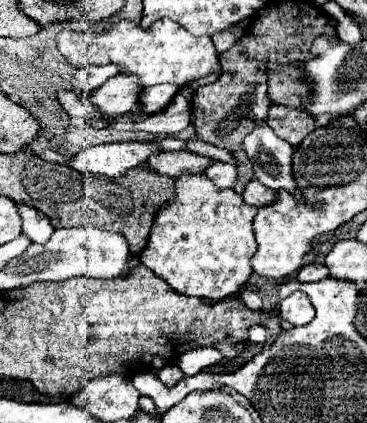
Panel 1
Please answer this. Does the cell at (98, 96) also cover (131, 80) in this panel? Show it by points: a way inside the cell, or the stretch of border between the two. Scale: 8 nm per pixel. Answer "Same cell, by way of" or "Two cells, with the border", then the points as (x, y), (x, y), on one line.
Same cell, by way of (114, 89)

